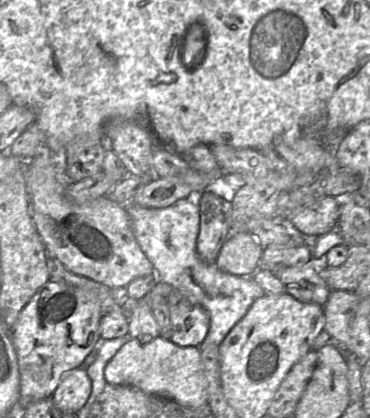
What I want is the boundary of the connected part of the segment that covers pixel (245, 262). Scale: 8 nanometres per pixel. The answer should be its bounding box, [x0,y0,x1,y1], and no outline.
[216,230,263,276]

